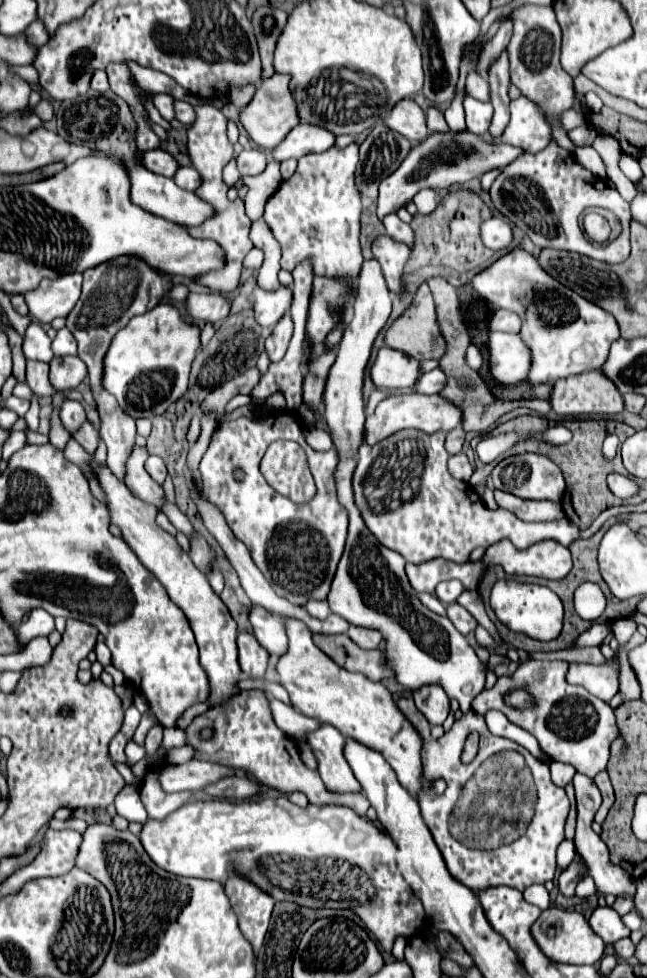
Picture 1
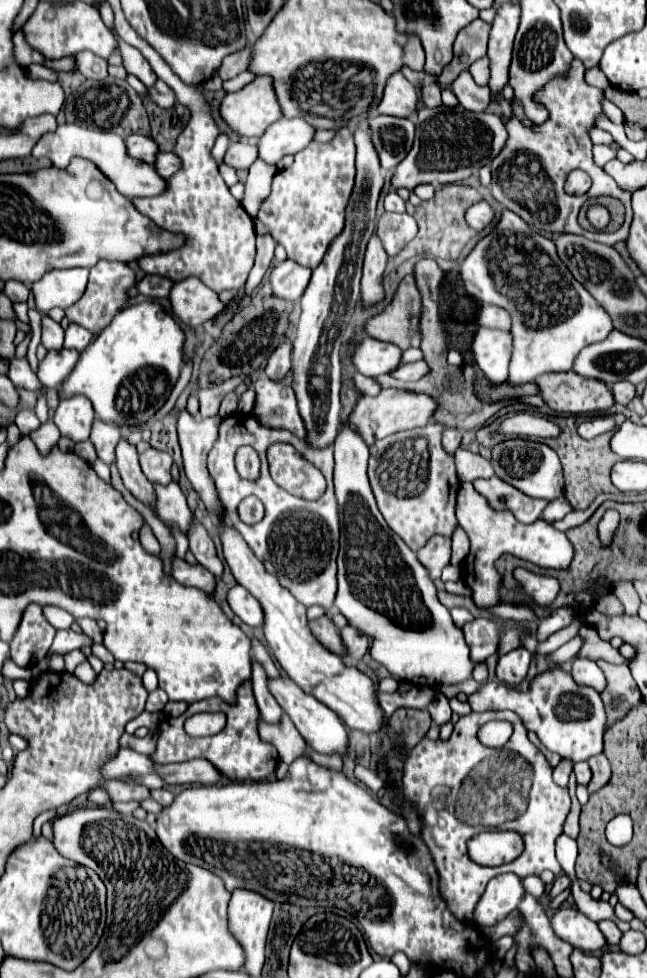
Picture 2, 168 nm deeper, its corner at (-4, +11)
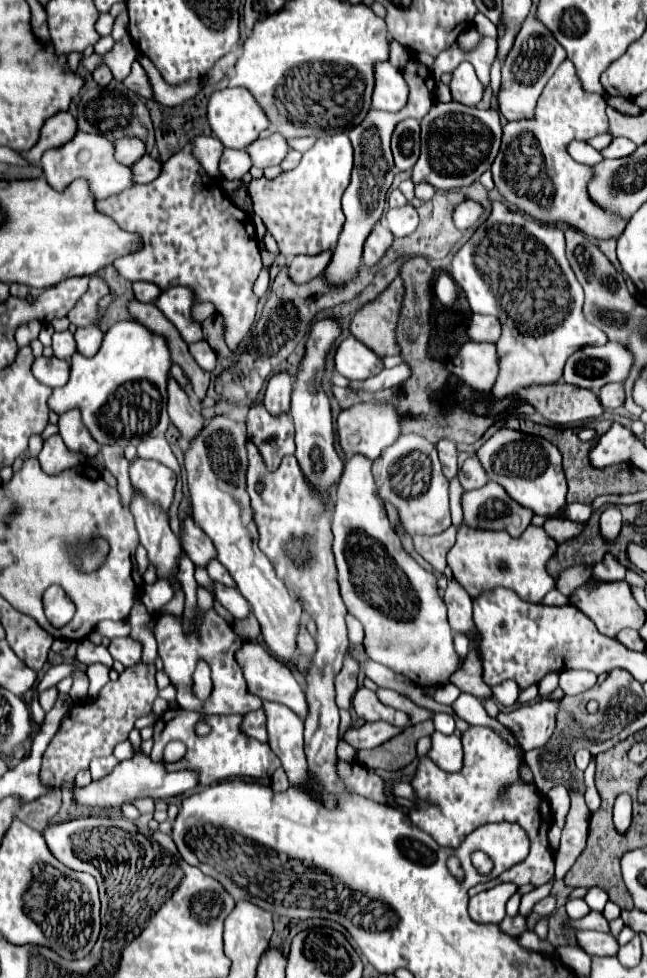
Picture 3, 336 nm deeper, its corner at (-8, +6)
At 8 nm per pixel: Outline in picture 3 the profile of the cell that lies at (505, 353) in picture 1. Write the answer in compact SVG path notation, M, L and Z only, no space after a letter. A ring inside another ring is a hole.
M467 341L447 365L473 391L489 393L499 375L499 355L493 343Z

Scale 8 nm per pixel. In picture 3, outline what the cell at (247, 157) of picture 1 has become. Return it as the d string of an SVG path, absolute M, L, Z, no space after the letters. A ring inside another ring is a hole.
M223 149L221 161L219 161L219 171L223 173L225 179L243 179L243 175L249 171L251 159L245 151L237 149Z

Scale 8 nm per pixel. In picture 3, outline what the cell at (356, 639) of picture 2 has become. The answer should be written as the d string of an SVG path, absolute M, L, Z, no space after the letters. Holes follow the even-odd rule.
M347 655L343 669L335 677L335 703L339 709L351 709L351 699L357 691L357 673L359 673L359 663Z

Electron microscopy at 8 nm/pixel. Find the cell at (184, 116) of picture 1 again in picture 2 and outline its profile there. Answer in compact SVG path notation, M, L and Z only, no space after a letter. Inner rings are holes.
M157 82L153 88L149 88L149 94L151 94L153 102L159 104L161 108L173 108L175 106L175 94L165 82Z

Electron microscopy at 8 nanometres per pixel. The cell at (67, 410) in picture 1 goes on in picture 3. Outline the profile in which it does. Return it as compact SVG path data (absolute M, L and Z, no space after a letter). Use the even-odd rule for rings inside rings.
M71 409L59 417L59 435L69 451L83 453L85 457L95 457L99 453L99 445L83 427L81 413L77 409Z

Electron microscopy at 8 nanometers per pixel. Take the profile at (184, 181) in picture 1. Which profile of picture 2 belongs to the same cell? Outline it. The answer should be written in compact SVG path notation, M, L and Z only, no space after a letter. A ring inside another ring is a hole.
M161 152L155 160L155 168L159 174L163 174L163 178L169 178L171 174L175 174L175 170L179 170L179 158L175 158L173 152Z

